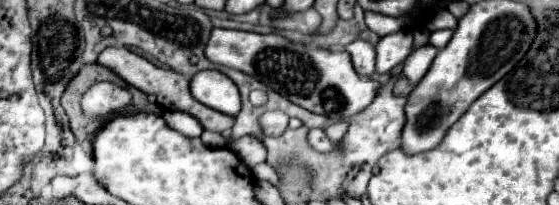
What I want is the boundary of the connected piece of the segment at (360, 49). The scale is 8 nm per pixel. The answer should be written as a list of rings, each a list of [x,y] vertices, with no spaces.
[[[353,41],[345,47],[345,51],[351,55],[353,59],[353,67],[359,75],[369,77],[375,71],[375,49],[371,43],[367,41]]]

